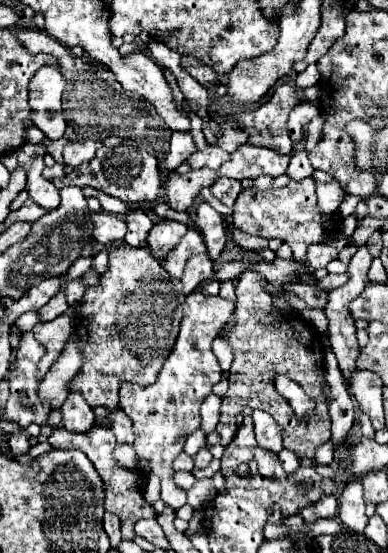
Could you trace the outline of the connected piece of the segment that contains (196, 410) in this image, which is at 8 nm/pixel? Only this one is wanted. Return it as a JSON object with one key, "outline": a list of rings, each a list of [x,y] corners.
{"outline":[[[194,290],[186,296],[182,304],[184,316],[180,324],[178,340],[158,372],[158,378],[150,386],[138,384],[122,384],[119,390],[119,406],[132,418],[136,444],[134,450],[140,458],[150,462],[150,468],[164,482],[164,504],[180,510],[186,504],[186,492],[174,488],[170,484],[172,460],[184,450],[184,442],[188,434],[200,428],[200,406],[204,398],[212,392],[212,386],[220,382],[222,368],[212,354],[212,342],[220,334],[220,328],[226,324],[230,314],[234,312],[234,302],[224,300],[220,296],[210,296],[204,290]]]}

